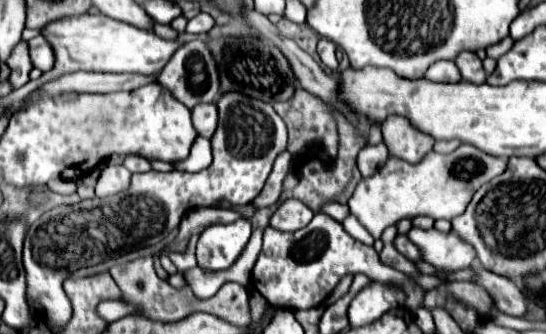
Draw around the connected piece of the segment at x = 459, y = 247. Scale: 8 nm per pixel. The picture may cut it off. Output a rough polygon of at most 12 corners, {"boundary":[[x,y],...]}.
{"boundary":[[413,227],[407,235],[445,281],[471,267],[473,245],[453,231]]}

